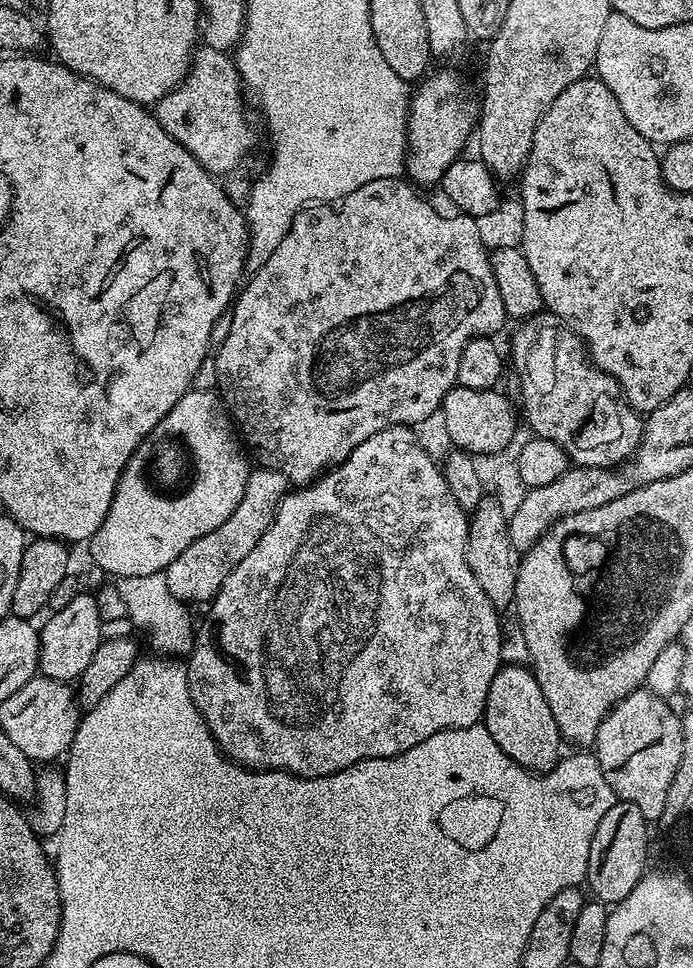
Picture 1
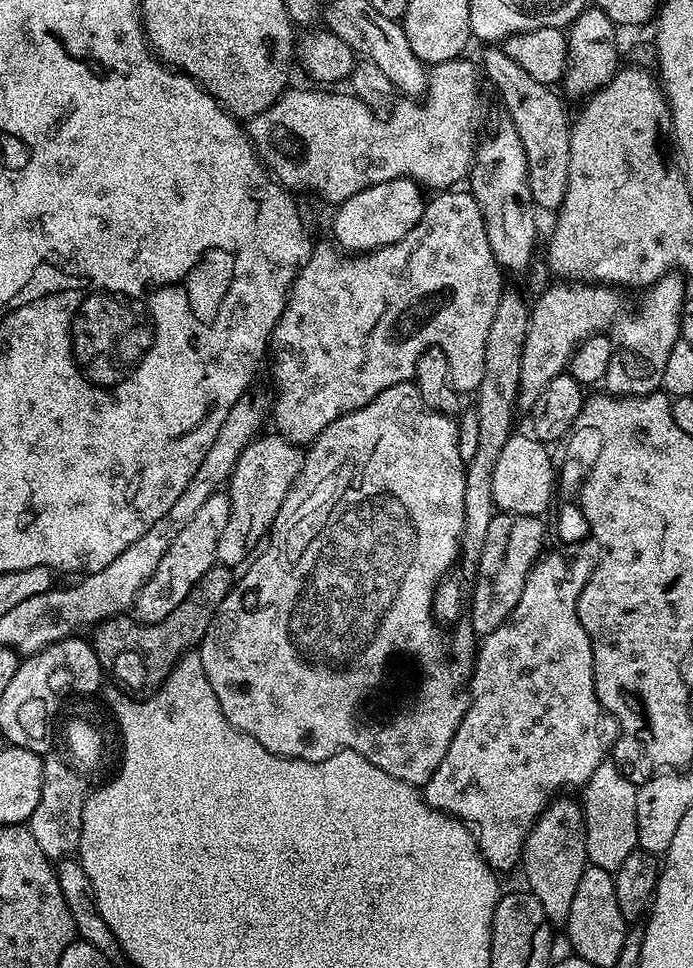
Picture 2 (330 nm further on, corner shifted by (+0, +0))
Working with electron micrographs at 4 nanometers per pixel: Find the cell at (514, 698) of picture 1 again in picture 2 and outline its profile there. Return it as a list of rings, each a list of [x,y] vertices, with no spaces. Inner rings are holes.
[[[560,794],[551,804],[544,807],[544,812],[534,822],[524,840],[522,869],[527,891],[538,898],[546,918],[554,926],[568,923],[570,902],[574,902],[574,889],[578,887],[578,878],[582,878],[584,869],[589,867],[584,837],[584,813],[581,805],[571,800],[571,795]]]

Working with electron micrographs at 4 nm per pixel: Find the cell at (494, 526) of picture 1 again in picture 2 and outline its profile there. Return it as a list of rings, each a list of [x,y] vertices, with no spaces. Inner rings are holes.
[[[556,282],[553,288],[548,288],[536,304],[531,305],[528,313],[528,329],[526,342],[522,346],[522,374],[520,375],[520,390],[518,404],[521,409],[530,410],[538,402],[542,390],[554,382],[554,378],[565,375],[571,365],[572,355],[576,353],[581,342],[597,334],[604,334],[613,327],[614,321],[621,315],[620,296],[615,287],[595,282]]]

